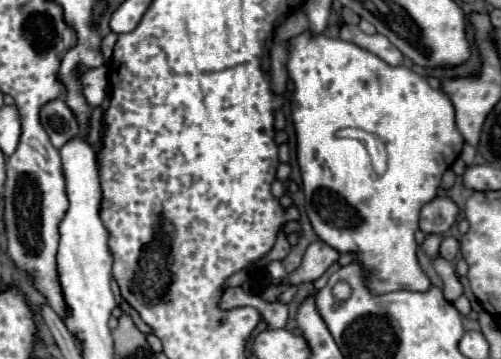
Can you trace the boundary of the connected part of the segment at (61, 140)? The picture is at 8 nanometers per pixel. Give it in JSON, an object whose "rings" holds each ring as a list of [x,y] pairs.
{"rings":[[[62,97],[48,101],[42,107],[40,123],[46,129],[50,141],[56,149],[60,149],[68,139],[72,139],[78,133],[78,123],[76,123],[72,111],[66,107]]]}

